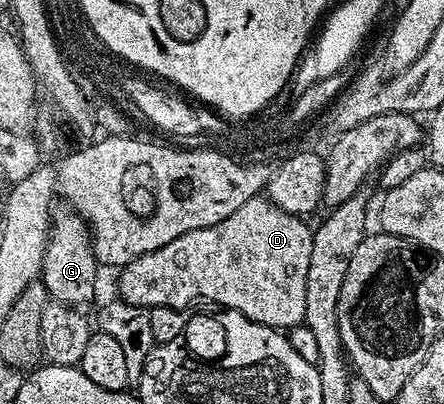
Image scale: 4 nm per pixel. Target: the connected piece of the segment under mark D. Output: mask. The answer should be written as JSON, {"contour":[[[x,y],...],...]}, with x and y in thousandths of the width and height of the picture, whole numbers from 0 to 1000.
{"contour":[[[601,488],[554,495],[554,505],[509,535],[509,545],[473,564],[419,574],[401,584],[401,594],[383,594],[383,604],[279,656],[268,671],[268,735],[309,762],[381,757],[414,767],[430,748],[480,748],[480,760],[534,767],[581,802],[646,822],[678,804],[689,782],[689,673],[698,673],[705,562],[685,550],[691,547],[682,537],[626,515]]]}

